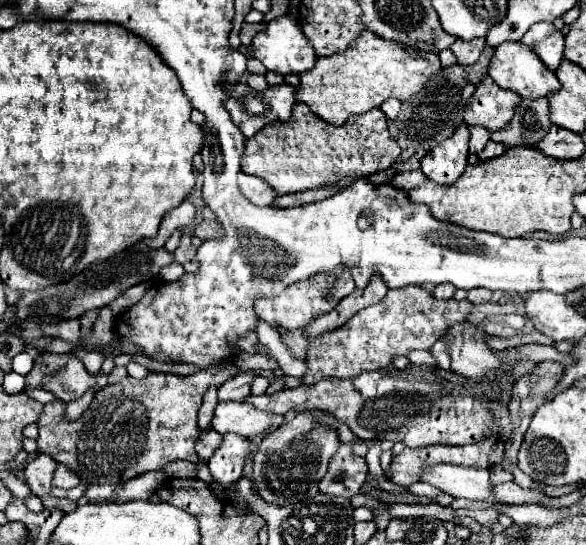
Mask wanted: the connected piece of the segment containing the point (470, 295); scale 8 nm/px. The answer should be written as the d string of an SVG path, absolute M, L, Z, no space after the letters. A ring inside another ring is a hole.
M471 289L471 291L467 291L467 299L471 301L471 303L489 303L489 299L491 299L491 291L487 291L487 289Z

